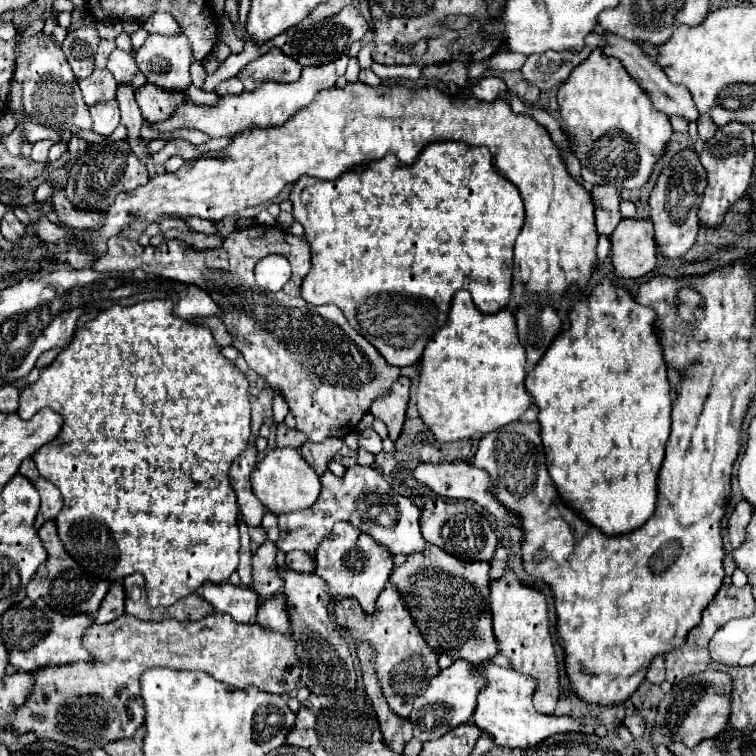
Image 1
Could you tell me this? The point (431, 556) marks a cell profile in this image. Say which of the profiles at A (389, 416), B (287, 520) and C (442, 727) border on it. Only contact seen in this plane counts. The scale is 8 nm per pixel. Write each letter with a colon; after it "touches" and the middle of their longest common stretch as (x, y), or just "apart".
A: apart
B: touches (418, 552)
C: touches (468, 660)

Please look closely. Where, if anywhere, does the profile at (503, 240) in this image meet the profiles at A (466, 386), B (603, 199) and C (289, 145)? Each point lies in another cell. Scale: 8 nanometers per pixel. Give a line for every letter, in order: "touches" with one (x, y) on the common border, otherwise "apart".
A: touches (448, 314)
B: apart
C: touches (416, 159)

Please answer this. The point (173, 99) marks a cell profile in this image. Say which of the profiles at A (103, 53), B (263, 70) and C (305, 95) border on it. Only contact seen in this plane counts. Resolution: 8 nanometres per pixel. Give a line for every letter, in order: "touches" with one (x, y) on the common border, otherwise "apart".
A: apart
B: apart
C: touches (171, 116)

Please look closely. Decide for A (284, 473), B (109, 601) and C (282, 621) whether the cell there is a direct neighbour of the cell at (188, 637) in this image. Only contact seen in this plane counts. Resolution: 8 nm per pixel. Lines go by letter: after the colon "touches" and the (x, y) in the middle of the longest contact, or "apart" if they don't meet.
A: apart
B: touches (111, 621)
C: touches (270, 628)

